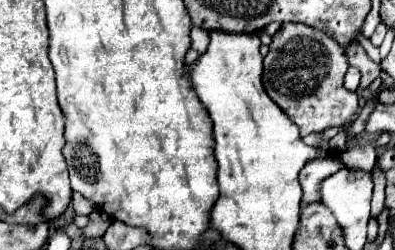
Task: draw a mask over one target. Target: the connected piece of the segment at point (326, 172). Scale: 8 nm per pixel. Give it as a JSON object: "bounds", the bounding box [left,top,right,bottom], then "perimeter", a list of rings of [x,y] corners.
{"bounds":[300,155,344,203],"perimeter":[[[326,155],[326,157],[318,157],[312,159],[304,165],[304,169],[300,171],[300,185],[302,187],[304,203],[310,201],[318,201],[320,199],[320,183],[334,175],[336,171],[340,171],[344,167],[344,163],[336,157],[336,155]]]}

